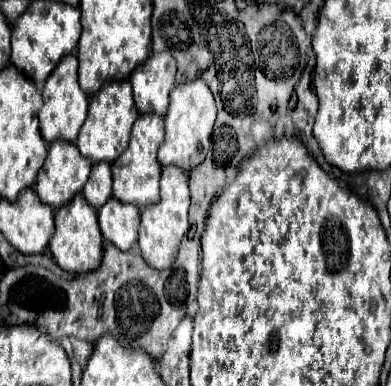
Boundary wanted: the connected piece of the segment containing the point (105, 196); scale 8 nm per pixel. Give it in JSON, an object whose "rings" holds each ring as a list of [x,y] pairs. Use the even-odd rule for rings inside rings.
{"rings":[[[94,164],[92,174],[84,186],[84,198],[100,210],[112,198],[112,174],[110,164]]]}

